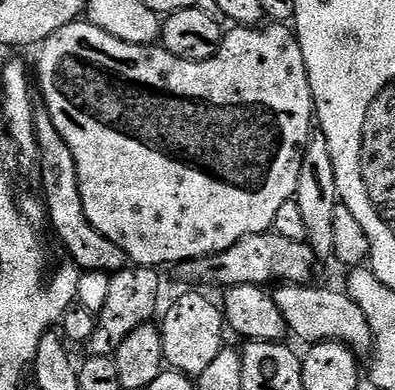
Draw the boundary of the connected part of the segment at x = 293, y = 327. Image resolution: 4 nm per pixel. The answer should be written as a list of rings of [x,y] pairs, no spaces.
[[[282,285],[273,292],[280,313],[284,313],[289,334],[303,339],[306,345],[316,343],[342,343],[359,357],[369,356],[374,350],[372,329],[360,305],[352,301],[345,290],[329,291],[315,285]]]

